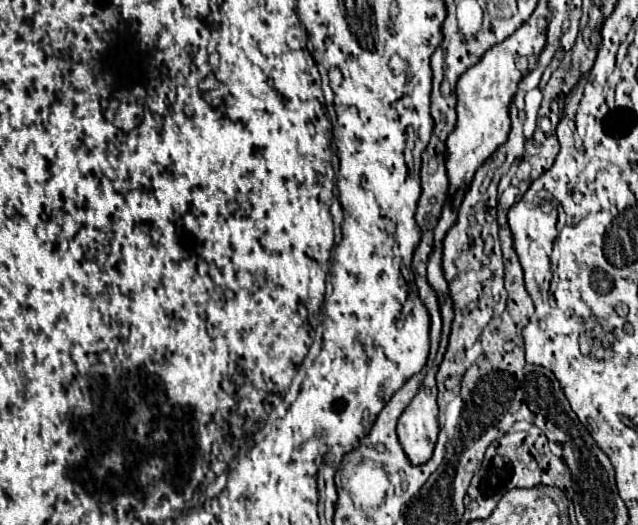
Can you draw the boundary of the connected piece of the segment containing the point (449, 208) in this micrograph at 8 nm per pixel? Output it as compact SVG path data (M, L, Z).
M531 16L521 28L517 28L509 38L505 38L503 42L495 44L491 50L485 52L485 56L475 64L471 66L457 82L455 86L455 94L457 94L457 124L451 132L451 136L447 138L447 158L445 158L445 166L447 166L447 176L449 176L449 196L447 196L447 204L443 206L441 210L441 218L433 230L433 236L435 236L435 242L433 242L433 250L441 250L443 246L443 238L447 234L447 230L455 224L457 220L457 210L459 210L459 204L463 200L463 194L467 192L471 180L473 180L473 174L477 172L477 168L501 146L507 142L507 134L509 134L509 102L517 90L517 84L519 80L531 72L537 64L537 58L541 54L541 50L545 48L545 28L543 28L543 18L539 16Z

